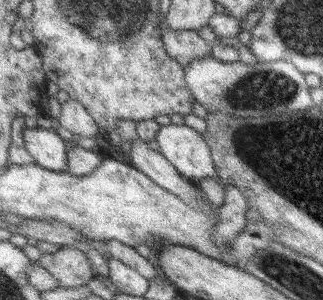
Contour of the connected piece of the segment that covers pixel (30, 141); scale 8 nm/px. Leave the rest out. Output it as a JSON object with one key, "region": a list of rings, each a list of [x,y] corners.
{"region":[[[25,127],[21,131],[23,138],[23,148],[27,154],[33,158],[35,165],[45,168],[45,170],[61,172],[65,170],[65,144],[55,133],[54,128],[36,129]]]}

